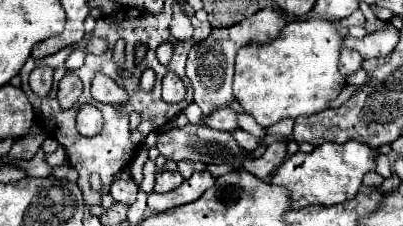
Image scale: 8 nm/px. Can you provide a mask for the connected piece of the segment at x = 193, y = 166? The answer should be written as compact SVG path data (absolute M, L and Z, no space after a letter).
M179 161L179 173L183 175L183 179L189 179L195 171L203 171L205 165L203 163L191 163L191 161Z

